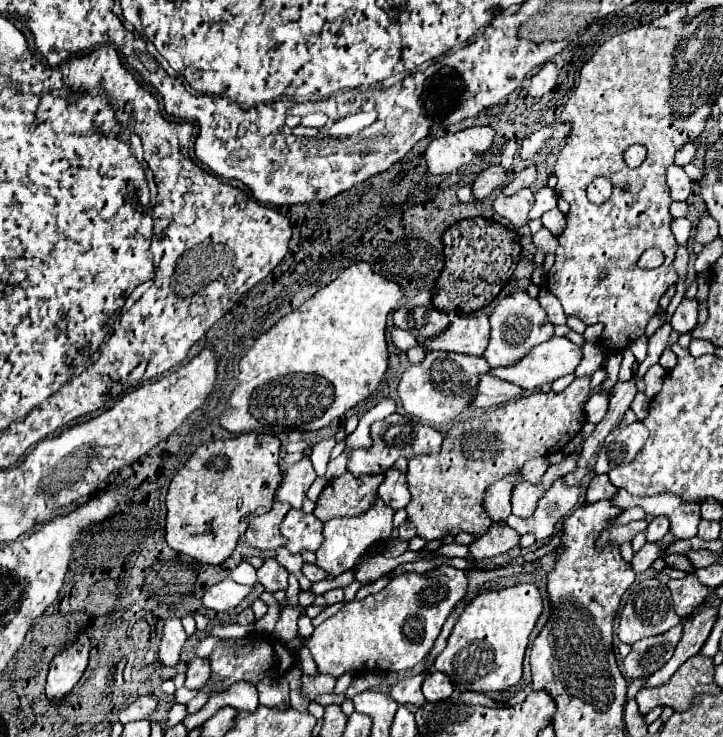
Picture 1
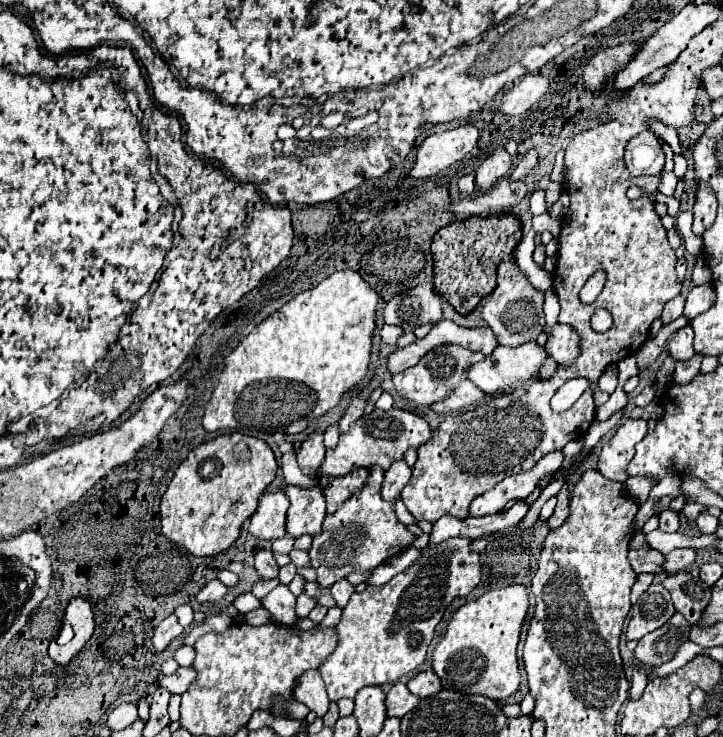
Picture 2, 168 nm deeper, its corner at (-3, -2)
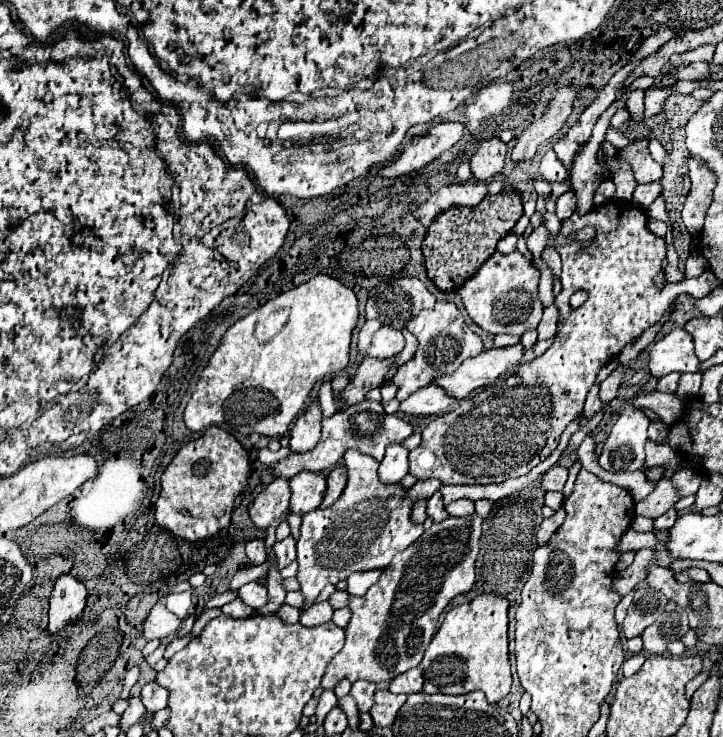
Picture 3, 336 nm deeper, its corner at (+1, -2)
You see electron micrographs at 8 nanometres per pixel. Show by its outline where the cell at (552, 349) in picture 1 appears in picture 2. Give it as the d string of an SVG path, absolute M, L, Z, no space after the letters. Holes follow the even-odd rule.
M527 342L521 344L517 348L507 348L507 346L497 346L493 350L491 356L487 356L483 362L471 366L469 370L469 380L479 386L481 390L485 390L487 394L495 394L495 392L507 392L513 390L517 386L525 386L529 382L535 382L539 376L541 366L545 364L545 360L549 358L547 350L543 346L539 346L537 342Z

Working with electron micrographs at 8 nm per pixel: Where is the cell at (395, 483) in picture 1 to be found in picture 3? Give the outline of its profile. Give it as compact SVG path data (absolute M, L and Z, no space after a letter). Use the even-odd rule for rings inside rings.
M389 444L379 466L379 480L383 484L399 482L409 470L409 450L403 444Z

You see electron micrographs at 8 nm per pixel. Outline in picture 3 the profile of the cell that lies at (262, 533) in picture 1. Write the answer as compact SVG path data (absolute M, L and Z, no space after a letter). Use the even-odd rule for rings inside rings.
M275 478L269 486L265 486L259 492L259 496L249 506L249 516L253 524L261 530L271 526L289 508L289 498L291 498L289 480Z

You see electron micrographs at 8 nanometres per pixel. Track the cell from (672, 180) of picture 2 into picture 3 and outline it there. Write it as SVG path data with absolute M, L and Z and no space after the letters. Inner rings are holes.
M653 182L653 184L639 184L635 188L635 194L633 194L633 204L641 206L641 208L647 208L661 192L661 184L659 182Z

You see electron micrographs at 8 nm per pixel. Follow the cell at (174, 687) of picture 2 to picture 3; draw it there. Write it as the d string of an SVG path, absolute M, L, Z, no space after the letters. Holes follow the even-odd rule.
M155 682L145 684L141 690L141 702L145 706L145 712L157 712L157 710L165 708L167 700L169 698L167 698L165 690L161 690L161 686L157 686Z

